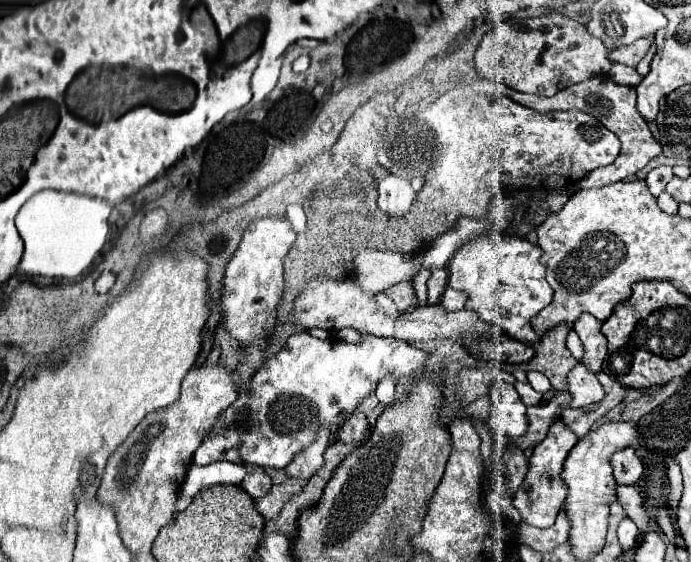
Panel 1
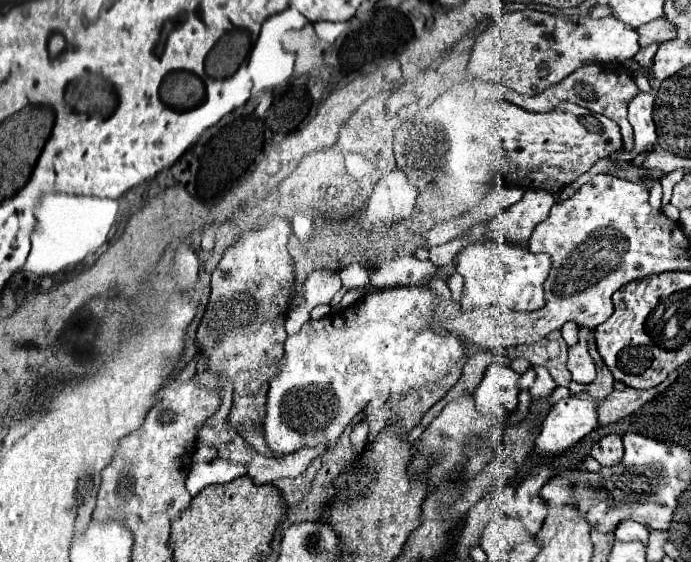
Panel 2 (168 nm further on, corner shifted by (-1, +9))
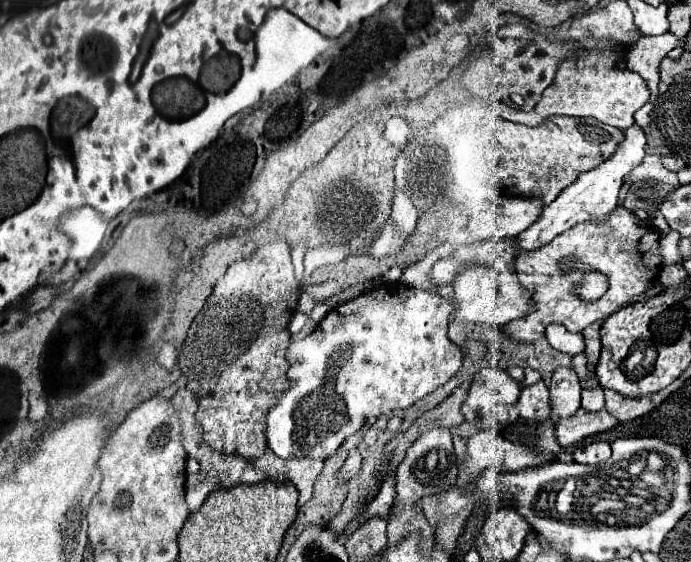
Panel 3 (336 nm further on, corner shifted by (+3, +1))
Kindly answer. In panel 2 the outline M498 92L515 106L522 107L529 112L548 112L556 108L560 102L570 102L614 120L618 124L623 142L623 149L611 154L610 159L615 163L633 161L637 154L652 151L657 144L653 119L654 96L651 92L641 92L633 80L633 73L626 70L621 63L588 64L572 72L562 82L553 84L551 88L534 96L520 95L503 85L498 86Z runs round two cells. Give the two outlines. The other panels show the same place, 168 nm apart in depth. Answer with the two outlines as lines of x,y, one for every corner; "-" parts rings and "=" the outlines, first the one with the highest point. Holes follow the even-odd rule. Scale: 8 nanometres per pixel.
621,63
588,64
588,66
583,66
576,72
572,72
562,82
553,84
551,88
534,96
520,95
520,93
511,90
511,88
503,85
498,86
498,92
506,100
509,100
517,107
529,110
529,112
548,112
556,108
560,102
570,102
583,106
583,108
587,108
587,110
591,110
595,114
602,114
614,120
618,124
622,135
623,153
633,152
633,129
628,121
628,105
640,91
633,80
633,73
630,70
626,70
=
639,92
628,105
628,121
633,129
633,152
618,151
611,154
615,163
628,163
637,154
654,150
657,144
657,133
653,119
654,96
651,92

